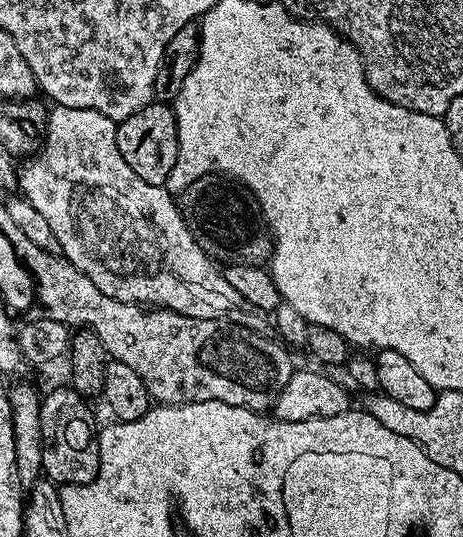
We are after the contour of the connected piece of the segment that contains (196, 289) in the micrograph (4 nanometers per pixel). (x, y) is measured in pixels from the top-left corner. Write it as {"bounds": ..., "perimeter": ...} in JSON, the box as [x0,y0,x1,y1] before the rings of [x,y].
{"bounds":[20,104,270,333],"perimeter":[[[62,104],[50,107],[49,121],[45,127],[45,139],[41,142],[40,152],[28,157],[22,163],[25,164],[22,168],[20,165],[20,195],[29,200],[31,206],[35,206],[35,210],[39,210],[39,214],[43,214],[43,218],[47,218],[47,226],[51,226],[51,234],[55,234],[55,238],[61,247],[60,255],[69,263],[75,265],[80,272],[87,274],[87,278],[91,278],[91,282],[95,282],[95,286],[99,286],[99,290],[103,290],[103,294],[114,296],[117,300],[122,300],[128,304],[167,308],[171,312],[178,312],[191,318],[219,320],[238,324],[244,328],[249,328],[252,332],[264,333],[268,324],[270,327],[270,317],[263,310],[253,306],[251,302],[247,302],[247,298],[243,298],[243,294],[239,294],[239,290],[234,290],[231,287],[231,282],[223,275],[222,269],[198,246],[187,226],[187,222],[181,217],[178,201],[171,195],[168,187],[143,182],[143,178],[139,178],[139,174],[135,174],[135,170],[131,170],[131,166],[127,166],[127,162],[123,162],[123,154],[119,154],[119,146],[117,145],[117,126],[118,121],[107,118],[107,114],[99,114],[99,110],[83,110]]]}

